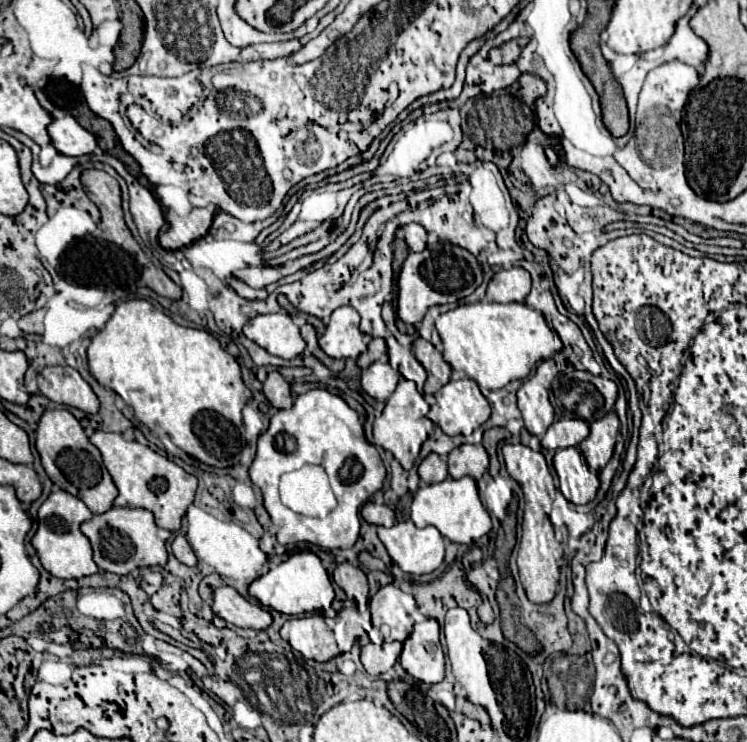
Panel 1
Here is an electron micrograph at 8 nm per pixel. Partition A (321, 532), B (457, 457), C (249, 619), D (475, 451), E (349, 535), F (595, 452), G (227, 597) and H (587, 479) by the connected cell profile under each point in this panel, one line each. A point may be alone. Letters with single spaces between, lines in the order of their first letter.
A E
B D
C G
F
H

